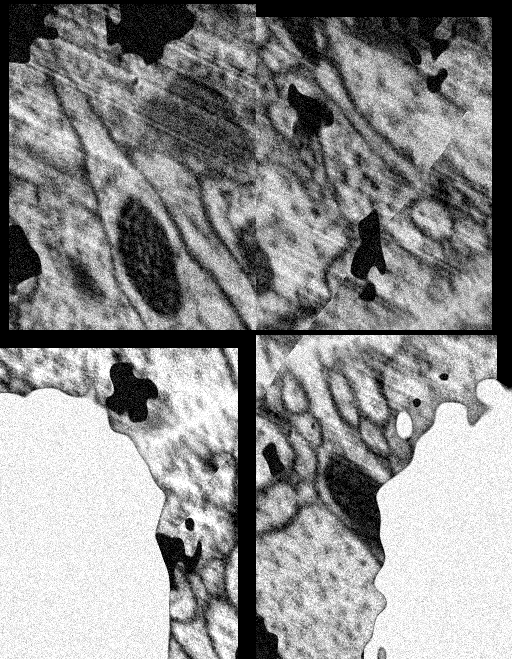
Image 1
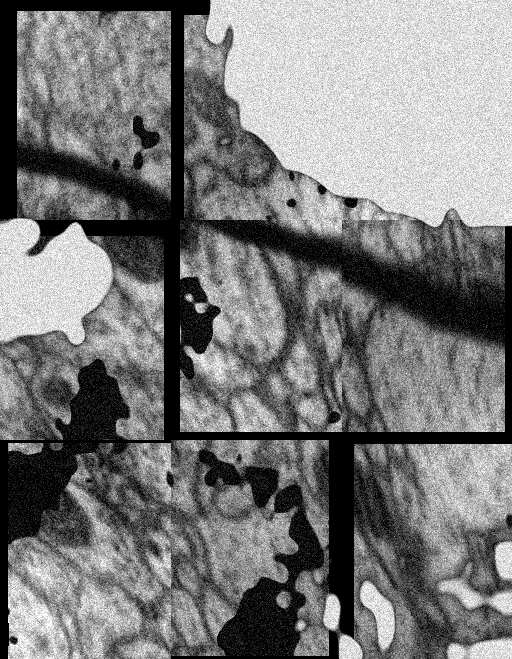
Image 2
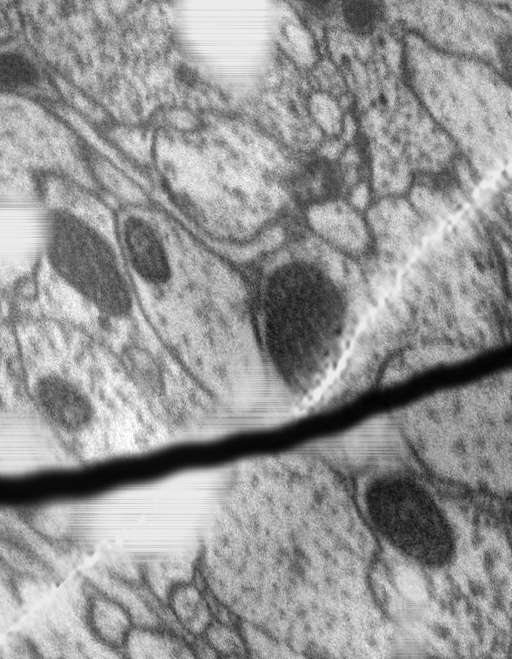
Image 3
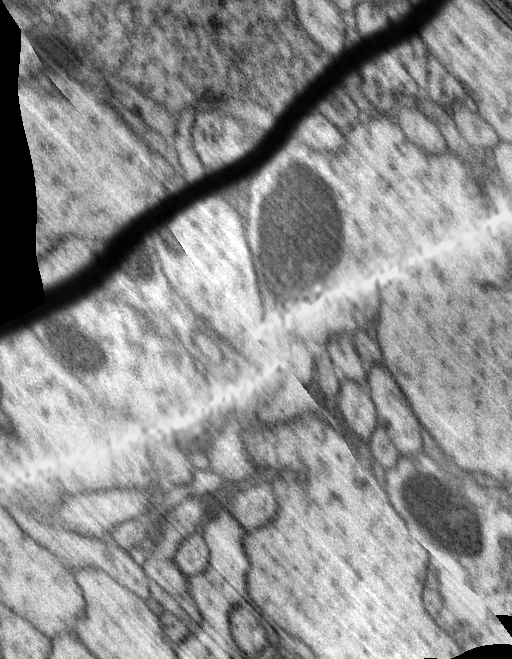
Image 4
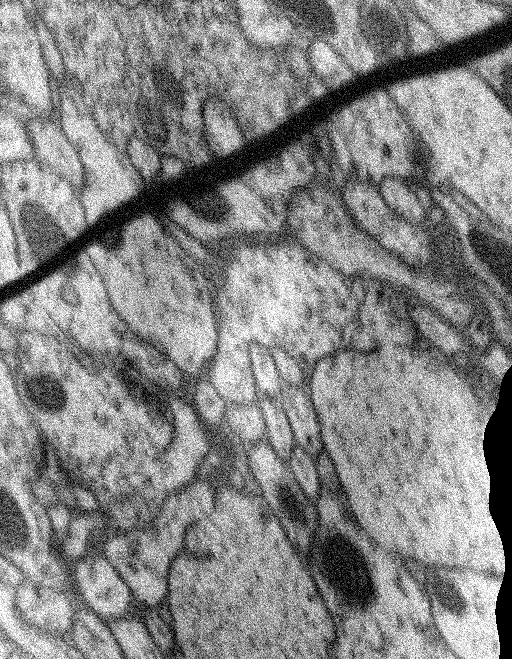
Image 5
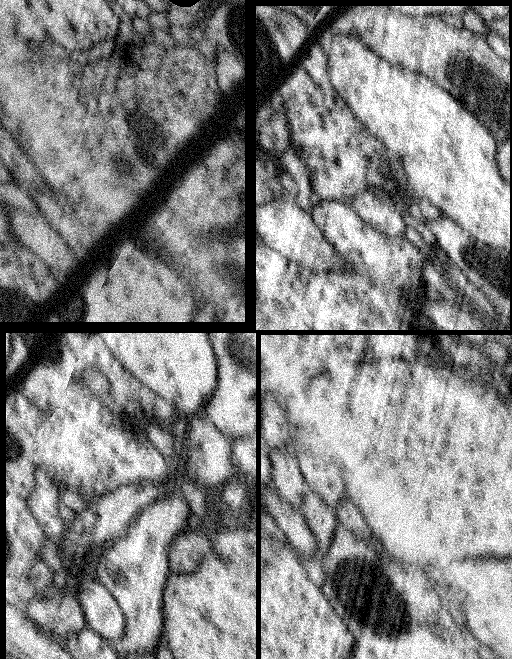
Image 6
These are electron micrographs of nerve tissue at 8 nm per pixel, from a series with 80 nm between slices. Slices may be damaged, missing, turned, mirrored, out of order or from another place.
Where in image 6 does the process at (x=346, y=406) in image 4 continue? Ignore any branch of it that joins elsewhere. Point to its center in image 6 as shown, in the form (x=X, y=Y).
(x=290, y=481)

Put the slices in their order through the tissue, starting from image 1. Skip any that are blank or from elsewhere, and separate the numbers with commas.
1, 2, 5, 6, 3, 4

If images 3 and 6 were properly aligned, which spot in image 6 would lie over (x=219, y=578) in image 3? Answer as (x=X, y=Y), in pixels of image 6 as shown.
(x=182, y=657)

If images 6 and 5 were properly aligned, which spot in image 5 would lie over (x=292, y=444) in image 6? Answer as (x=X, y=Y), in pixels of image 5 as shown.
(x=283, y=407)

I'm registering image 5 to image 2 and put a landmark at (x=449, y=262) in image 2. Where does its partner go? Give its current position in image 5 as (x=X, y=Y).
(x=454, y=223)

